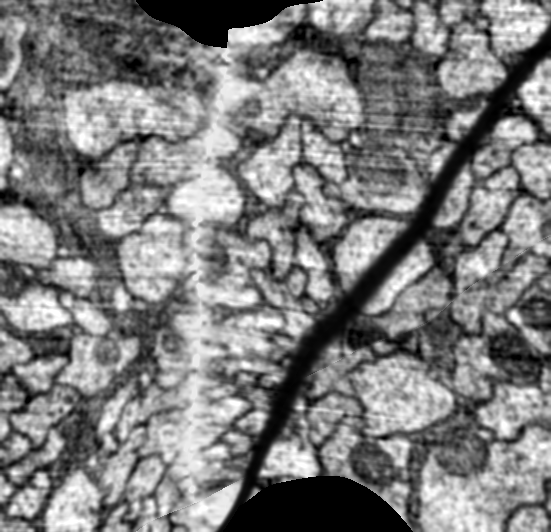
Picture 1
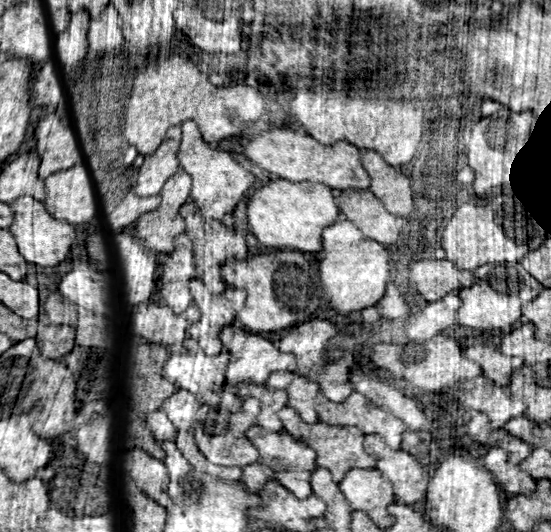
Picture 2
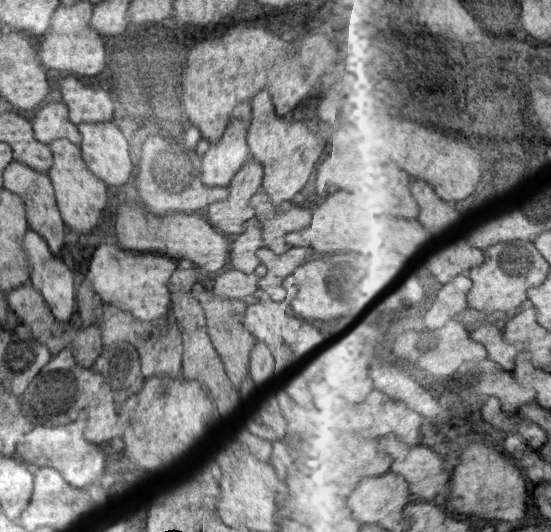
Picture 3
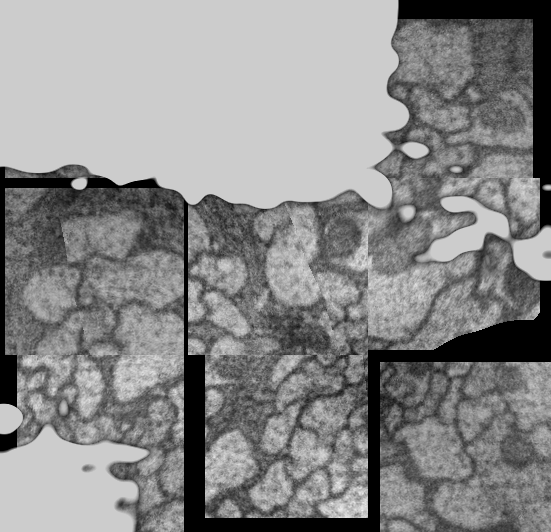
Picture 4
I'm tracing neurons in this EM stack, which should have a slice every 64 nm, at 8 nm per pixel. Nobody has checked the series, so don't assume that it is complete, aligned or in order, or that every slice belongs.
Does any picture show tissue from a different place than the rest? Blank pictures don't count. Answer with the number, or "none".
none

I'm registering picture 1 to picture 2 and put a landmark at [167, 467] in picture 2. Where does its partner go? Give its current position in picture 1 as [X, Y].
[305, 408]

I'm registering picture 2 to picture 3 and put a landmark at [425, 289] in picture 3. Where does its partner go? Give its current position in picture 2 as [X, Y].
[410, 307]

